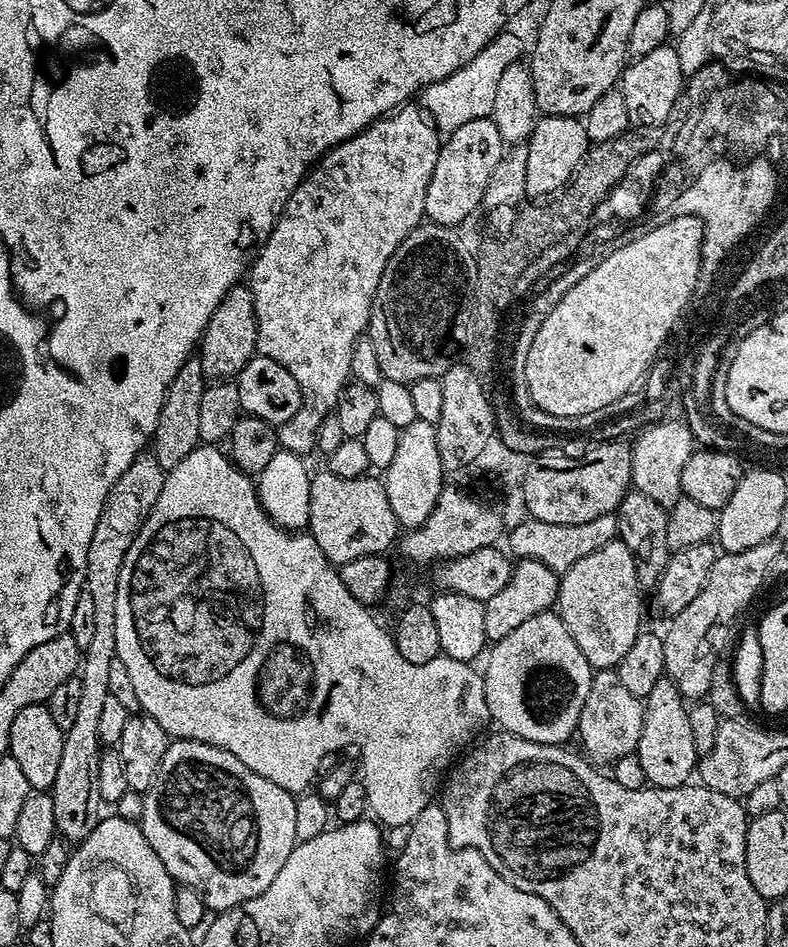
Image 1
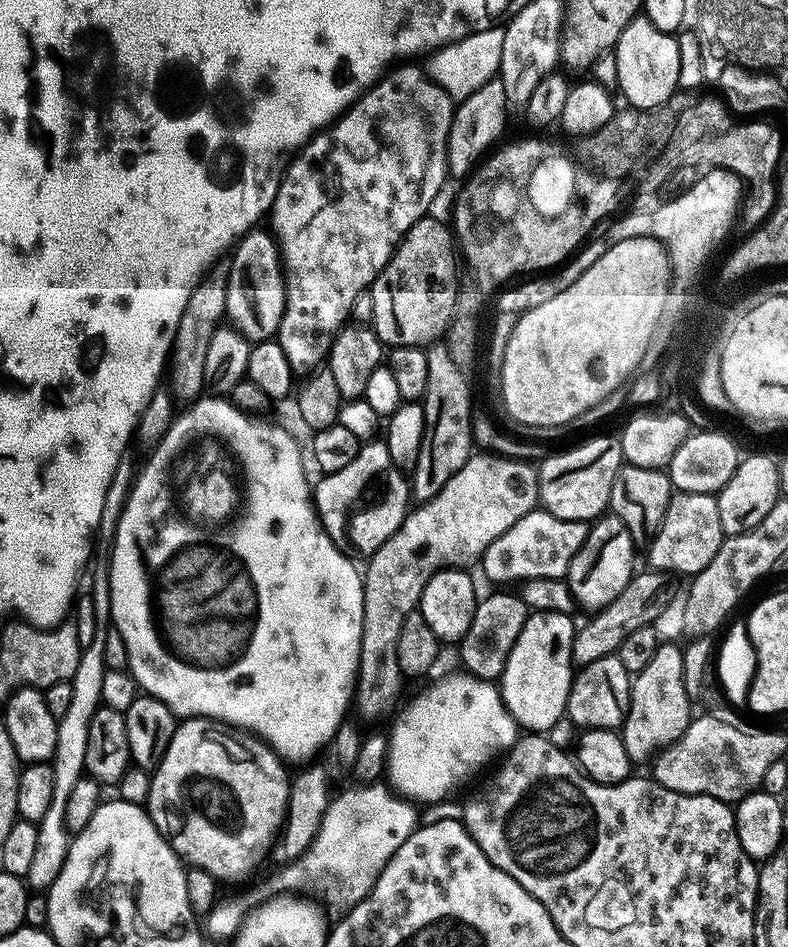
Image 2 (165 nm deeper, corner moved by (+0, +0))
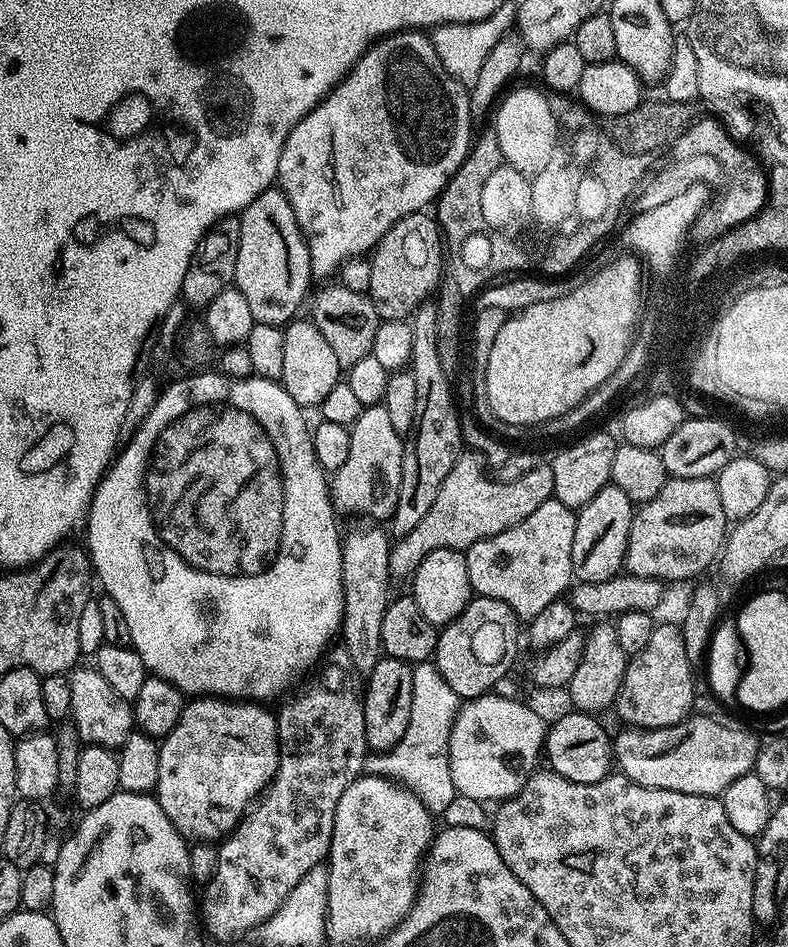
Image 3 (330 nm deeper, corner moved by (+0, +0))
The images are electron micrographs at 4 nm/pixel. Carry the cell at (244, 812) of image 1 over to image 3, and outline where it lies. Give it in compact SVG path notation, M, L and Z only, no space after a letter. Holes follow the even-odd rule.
M215 696L192 698L185 703L178 726L174 726L174 730L163 737L154 795L166 818L170 818L181 836L189 841L216 842L229 835L253 801L271 783L278 770L280 744L276 717L264 708L267 707L263 703L250 700Z

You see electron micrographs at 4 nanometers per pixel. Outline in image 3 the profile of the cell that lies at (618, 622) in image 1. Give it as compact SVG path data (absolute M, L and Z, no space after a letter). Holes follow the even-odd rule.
M608 483L582 510L576 512L572 574L577 581L593 584L606 582L624 568L624 555L630 538L634 502L618 485Z

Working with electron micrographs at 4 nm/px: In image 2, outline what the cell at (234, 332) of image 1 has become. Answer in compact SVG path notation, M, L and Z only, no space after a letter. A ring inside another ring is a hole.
M250 230L240 237L228 264L224 311L227 319L232 319L231 327L249 342L273 339L280 331L280 319L284 316L284 278L280 250L267 231L260 231Z

